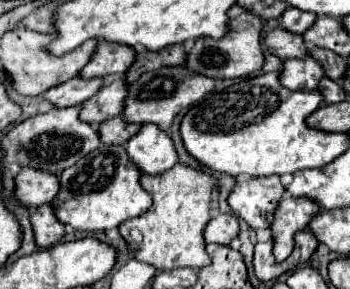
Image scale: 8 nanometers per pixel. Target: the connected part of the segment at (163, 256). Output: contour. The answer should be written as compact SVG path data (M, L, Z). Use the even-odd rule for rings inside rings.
M178 163L174 165L174 169L168 169L158 177L144 173L140 177L140 183L152 195L154 203L144 215L128 219L120 225L120 233L134 251L134 257L138 261L154 265L158 271L176 267L206 267L210 263L210 257L204 249L206 241L202 231L210 221L208 209L212 205L212 193L218 187L218 179L208 171ZM134 229L140 231L140 239L132 239Z

